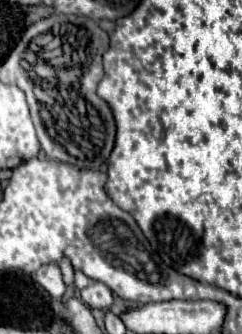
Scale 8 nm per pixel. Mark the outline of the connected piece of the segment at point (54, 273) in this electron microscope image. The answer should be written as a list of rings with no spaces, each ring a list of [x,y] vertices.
[[[48,263],[48,265],[42,265],[42,269],[38,269],[36,273],[36,281],[52,295],[52,297],[62,297],[64,291],[66,291],[66,285],[62,281],[62,273],[60,273],[60,267],[56,263]]]

